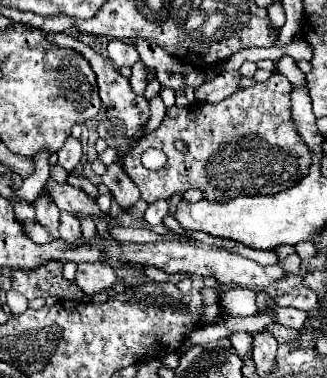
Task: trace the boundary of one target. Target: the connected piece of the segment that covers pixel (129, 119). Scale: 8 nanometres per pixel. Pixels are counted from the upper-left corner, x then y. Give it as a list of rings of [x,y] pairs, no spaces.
[[[48,33],[46,37],[48,37],[48,41],[54,41],[54,45],[58,45],[58,47],[76,49],[78,53],[82,53],[82,55],[90,61],[90,65],[92,65],[92,69],[94,69],[94,73],[96,73],[96,77],[98,77],[100,99],[102,99],[102,103],[104,103],[104,107],[106,107],[106,113],[104,113],[104,117],[102,117],[100,123],[98,123],[98,135],[100,135],[102,139],[106,139],[106,143],[108,143],[110,147],[120,149],[120,155],[128,153],[128,151],[130,151],[130,139],[132,139],[134,135],[140,135],[142,125],[144,125],[144,123],[148,121],[148,117],[150,117],[148,99],[146,99],[144,95],[138,95],[138,93],[132,91],[128,79],[122,77],[122,75],[112,67],[112,61],[110,61],[110,59],[104,59],[102,55],[98,55],[96,51],[92,51],[88,45],[84,45],[82,41],[70,37],[70,35],[66,35],[66,33]]]

